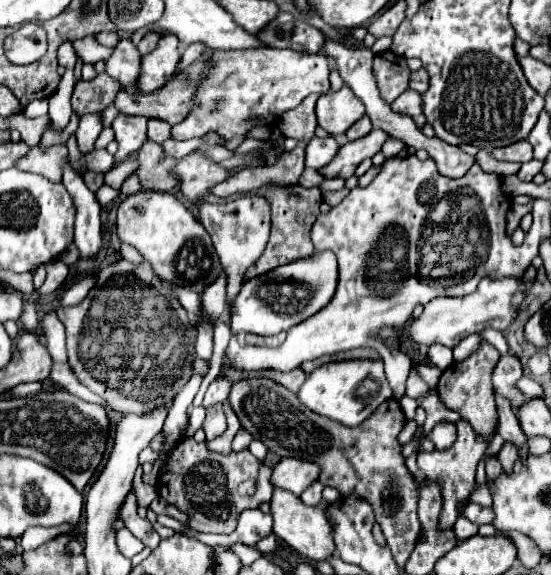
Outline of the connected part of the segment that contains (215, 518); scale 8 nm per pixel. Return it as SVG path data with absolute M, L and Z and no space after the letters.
M184 438L172 450L172 456L168 462L168 472L160 478L158 492L168 504L176 506L180 512L184 512L188 516L188 522L186 522L188 528L192 528L196 532L230 534L236 528L236 520L244 508L258 508L260 502L268 502L272 498L274 486L270 482L270 476L272 476L272 468L266 466L264 462L260 462L258 458L254 458L250 454L250 450L232 452L230 456L222 456L222 454L208 452L204 442L196 442L194 438Z

